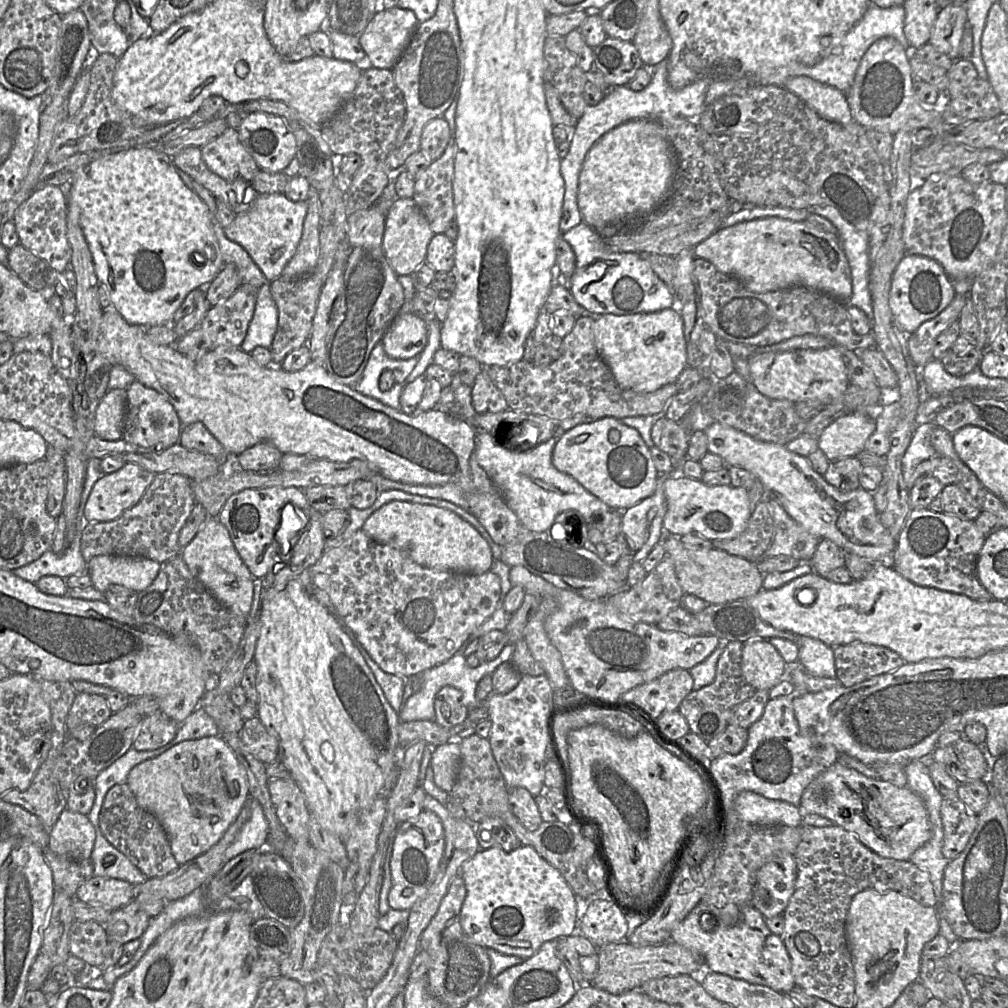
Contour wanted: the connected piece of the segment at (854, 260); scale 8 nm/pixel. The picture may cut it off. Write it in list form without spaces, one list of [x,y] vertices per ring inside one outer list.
[[[813,205],[807,209],[829,220],[838,230],[839,243],[849,263],[852,278],[852,294],[847,305],[861,309],[873,323],[873,308],[869,290],[870,255],[869,240],[832,206]]]

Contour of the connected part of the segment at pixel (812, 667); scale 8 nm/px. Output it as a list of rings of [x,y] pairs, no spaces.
[[[798,636],[796,645],[799,650],[798,662],[809,675],[815,677],[836,676],[833,648],[808,636]]]

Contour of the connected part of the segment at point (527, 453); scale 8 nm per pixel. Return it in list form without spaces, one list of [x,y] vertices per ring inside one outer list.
[[[505,431],[499,435],[499,439],[495,439],[488,432],[477,432],[475,446],[476,461],[486,472],[509,508],[516,514],[525,531],[536,533],[547,532],[557,515],[562,512],[576,512],[590,525],[594,523],[595,518],[601,518],[601,514],[606,514],[611,510],[611,508],[588,492],[573,477],[558,471],[553,466],[552,452],[558,439],[551,438],[546,442],[537,443],[528,450],[515,450],[509,446],[511,442],[506,442],[506,440],[503,439],[504,434]]]

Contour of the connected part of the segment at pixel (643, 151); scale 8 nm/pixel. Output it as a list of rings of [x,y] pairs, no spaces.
[[[655,119],[625,122],[603,135],[584,160],[578,187],[578,208],[583,222],[600,235],[610,238],[620,225],[636,215],[648,215],[671,196],[676,176],[676,158],[663,126]]]

